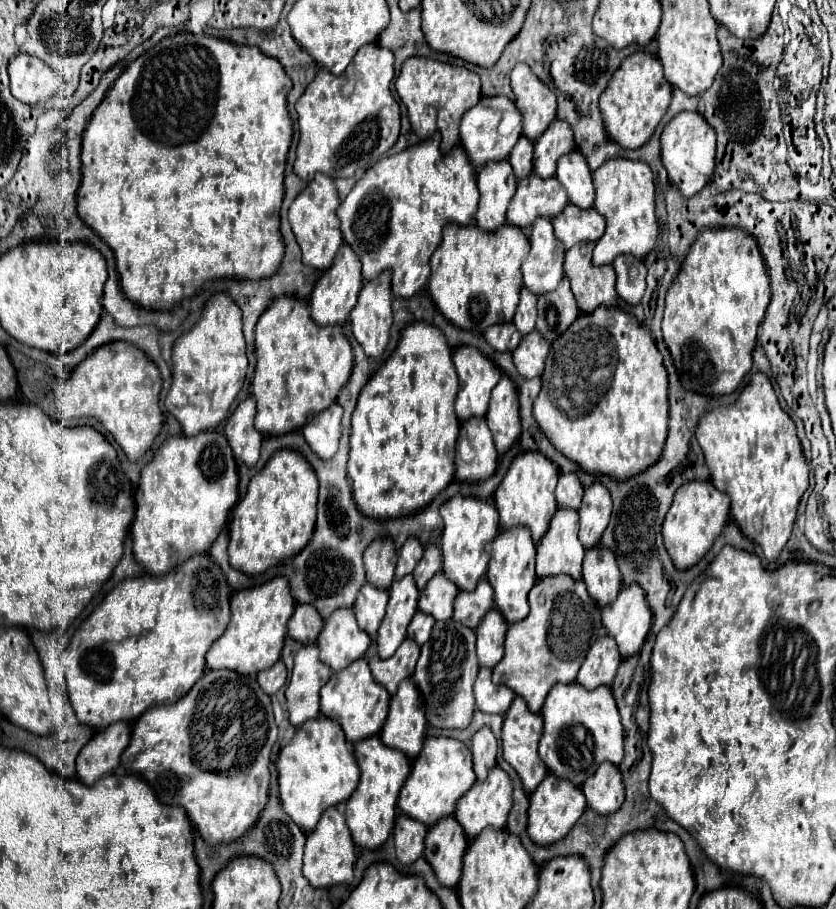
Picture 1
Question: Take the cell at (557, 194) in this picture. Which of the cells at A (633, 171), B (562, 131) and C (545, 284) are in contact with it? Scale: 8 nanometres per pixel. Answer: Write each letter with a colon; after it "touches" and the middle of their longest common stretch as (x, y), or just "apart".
A: apart
B: touches (542, 177)
C: touches (539, 217)

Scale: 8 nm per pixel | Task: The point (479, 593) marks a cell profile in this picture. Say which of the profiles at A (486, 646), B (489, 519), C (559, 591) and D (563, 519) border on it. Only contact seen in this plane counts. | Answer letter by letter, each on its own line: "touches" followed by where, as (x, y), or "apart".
A: touches (483, 615)
B: touches (474, 588)
C: apart
D: apart

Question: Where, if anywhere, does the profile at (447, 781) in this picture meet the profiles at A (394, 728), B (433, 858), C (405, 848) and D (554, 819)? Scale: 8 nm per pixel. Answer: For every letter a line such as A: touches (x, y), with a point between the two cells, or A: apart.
A: touches (421, 748)
B: touches (441, 818)
C: touches (414, 818)
D: apart

